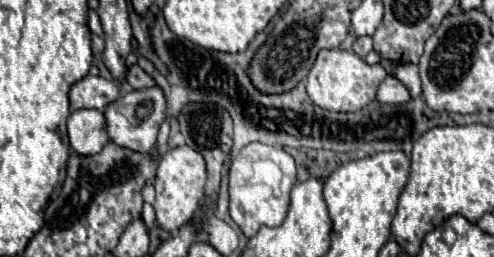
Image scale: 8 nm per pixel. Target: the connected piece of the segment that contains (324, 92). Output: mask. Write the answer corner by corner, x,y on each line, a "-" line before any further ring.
321,50
311,72
307,78
307,94
313,104
321,106
323,110
333,112
357,112
363,106
367,106
371,100
375,100
377,88
381,80
385,80
389,74
381,64
369,66
365,64
357,54
349,50

